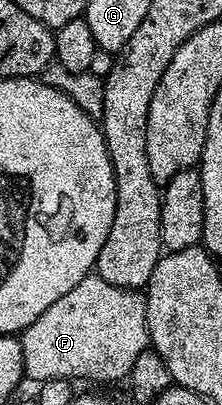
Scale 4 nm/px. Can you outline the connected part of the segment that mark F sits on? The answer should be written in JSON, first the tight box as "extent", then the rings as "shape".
{"extent":[21,274,149,381],"shape":[[[98,274],[86,276],[69,294],[57,298],[41,318],[34,320],[21,333],[23,341],[23,371],[26,379],[45,380],[120,380],[126,381],[133,362],[149,347],[147,335],[147,301],[139,290],[128,290],[105,282]]]}

